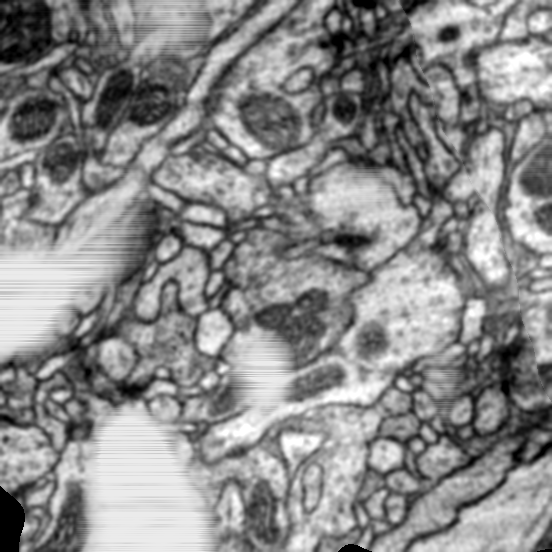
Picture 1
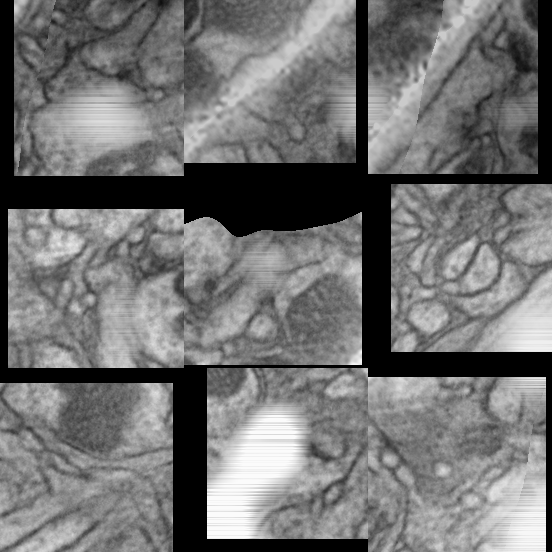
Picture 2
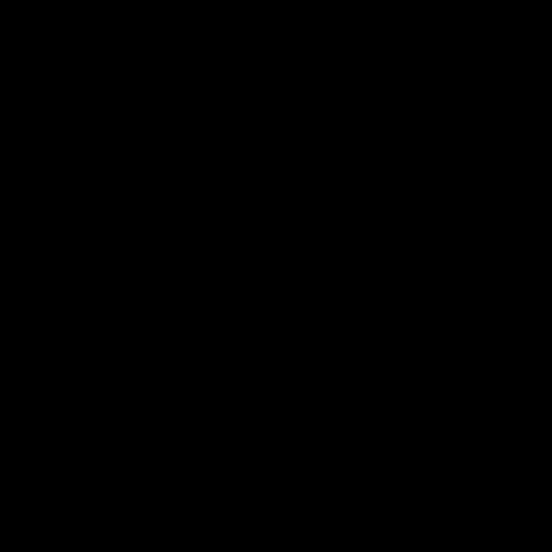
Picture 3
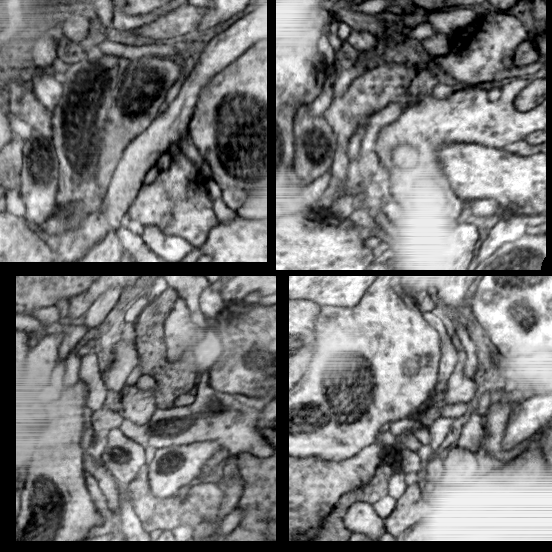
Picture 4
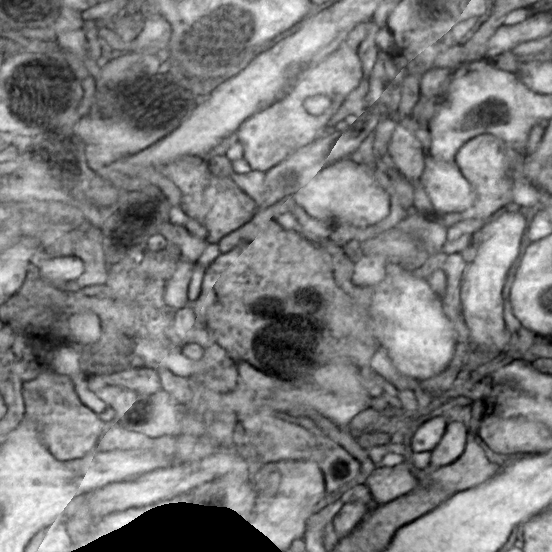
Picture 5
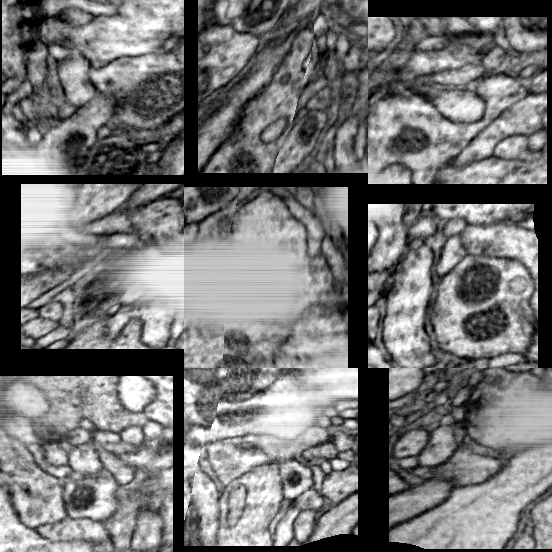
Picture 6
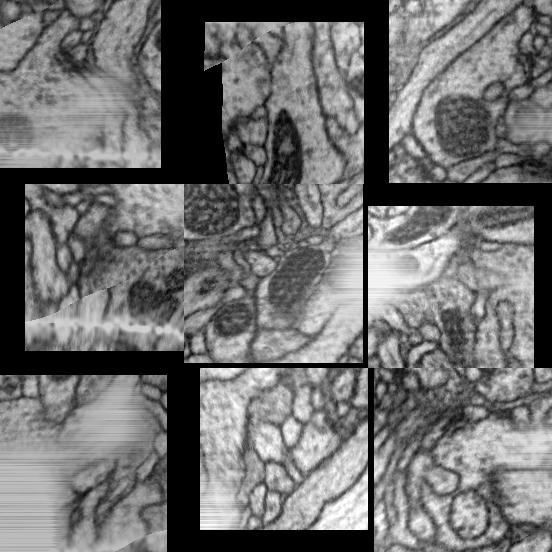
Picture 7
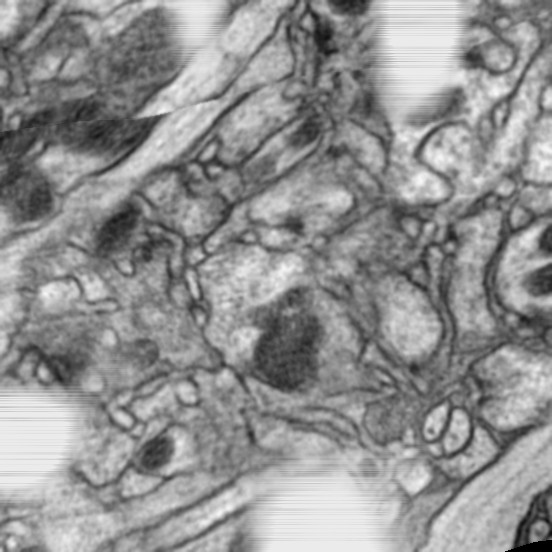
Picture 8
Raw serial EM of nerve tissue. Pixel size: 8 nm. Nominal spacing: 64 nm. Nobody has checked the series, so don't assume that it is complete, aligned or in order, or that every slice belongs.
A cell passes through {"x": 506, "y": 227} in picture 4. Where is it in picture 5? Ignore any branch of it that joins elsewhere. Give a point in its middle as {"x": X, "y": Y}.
{"x": 542, "y": 226}

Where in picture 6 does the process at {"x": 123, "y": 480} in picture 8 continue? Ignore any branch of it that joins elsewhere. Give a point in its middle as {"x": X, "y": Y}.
{"x": 69, "y": 529}

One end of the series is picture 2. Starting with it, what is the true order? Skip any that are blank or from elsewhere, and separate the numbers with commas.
2, 8, 5, 6, 1, 7, 4

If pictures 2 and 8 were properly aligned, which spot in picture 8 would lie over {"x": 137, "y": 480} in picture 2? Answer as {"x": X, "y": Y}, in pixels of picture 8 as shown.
{"x": 339, "y": 420}

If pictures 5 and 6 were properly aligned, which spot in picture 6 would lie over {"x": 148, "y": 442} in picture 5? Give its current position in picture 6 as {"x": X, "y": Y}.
{"x": 101, "y": 524}

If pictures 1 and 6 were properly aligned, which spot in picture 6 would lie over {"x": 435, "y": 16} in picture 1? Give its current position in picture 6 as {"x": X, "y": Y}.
{"x": 408, "y": 117}

